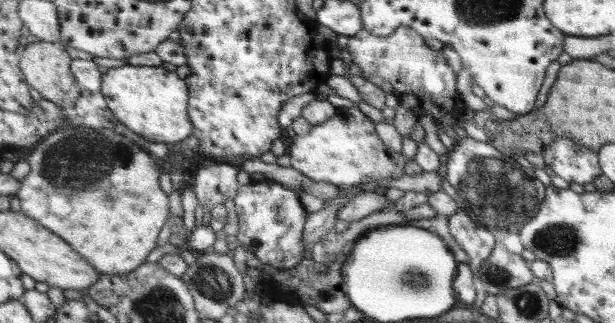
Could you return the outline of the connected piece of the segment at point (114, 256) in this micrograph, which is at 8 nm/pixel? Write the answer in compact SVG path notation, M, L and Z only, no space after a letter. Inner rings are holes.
M85 123L80 126L67 124L34 148L25 159L31 171L22 180L22 187L17 194L22 211L67 239L103 274L133 273L147 262L151 252L159 246L163 226L168 224L172 215L171 200L169 193L163 189L162 170L155 162L156 159L150 152L145 152L142 146L135 144L135 140L109 128L99 132ZM85 128L89 130L89 146L83 132Z

